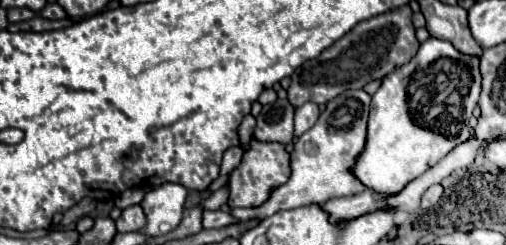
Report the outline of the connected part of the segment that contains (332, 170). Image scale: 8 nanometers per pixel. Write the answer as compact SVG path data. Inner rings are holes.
M347 89L335 99L331 99L325 105L325 111L319 115L317 123L297 139L295 149L291 153L289 181L279 187L273 187L265 203L257 207L237 207L231 211L231 215L241 221L263 219L283 209L295 209L311 203L325 203L335 197L361 193L363 185L355 181L351 173L351 165L355 163L355 157L363 151L363 145L367 139L369 103L371 103L371 97L363 89ZM301 169L305 169L307 173L301 173Z

